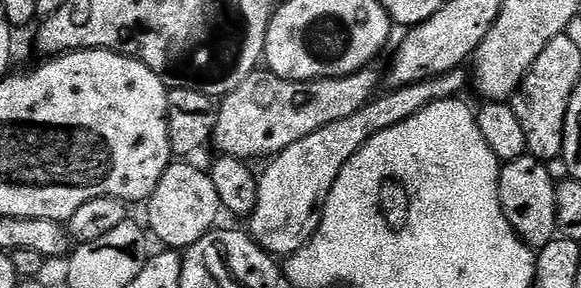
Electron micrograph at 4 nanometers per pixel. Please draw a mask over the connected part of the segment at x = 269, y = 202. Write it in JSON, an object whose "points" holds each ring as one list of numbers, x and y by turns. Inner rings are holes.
{"points":[[461,69,423,79,414,85,397,87,389,90,389,95,377,94,375,99,358,109,358,113,330,121,330,125,322,125,322,129,302,137,302,141,294,141,290,149,279,151,267,164,269,167,264,175,262,171,259,176,258,205,247,220,248,234,273,257,287,257,301,251,318,229,321,210,330,197,330,189,334,189,334,181,338,181,338,173,342,173,346,161,350,161,350,157,354,157,370,137,382,133,382,129,410,121,414,113,422,113,422,109,438,101,457,98,460,90,464,86,467,88,469,83,469,72]]}

